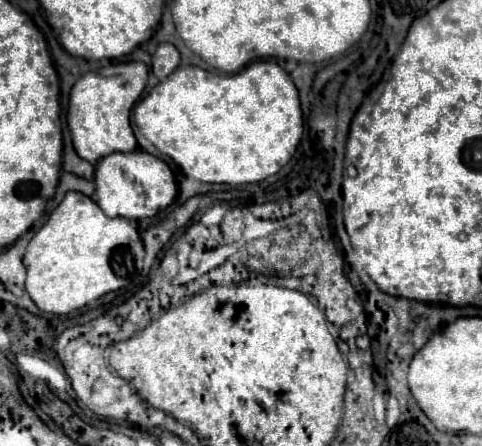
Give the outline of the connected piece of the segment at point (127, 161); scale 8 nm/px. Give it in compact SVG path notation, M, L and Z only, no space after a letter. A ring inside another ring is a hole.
M142 149L132 153L110 153L96 165L96 203L108 217L144 219L166 209L178 195L178 183L172 169L160 157Z

